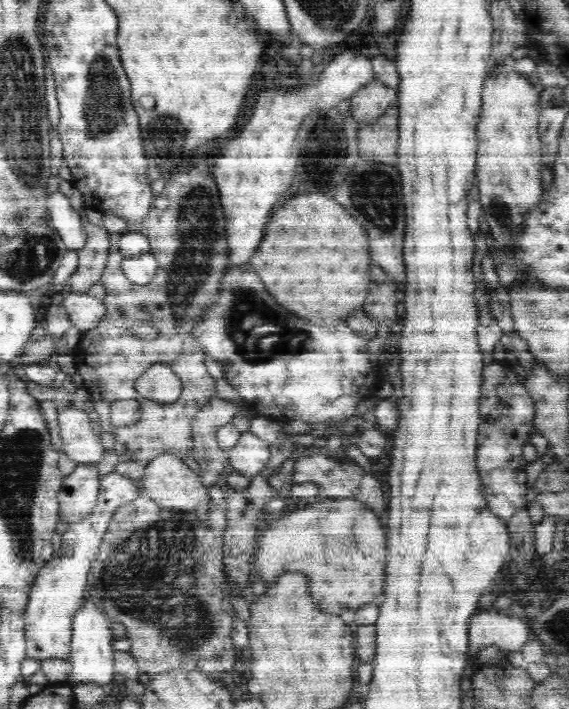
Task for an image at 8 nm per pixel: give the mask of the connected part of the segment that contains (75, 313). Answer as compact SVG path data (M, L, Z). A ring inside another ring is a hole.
M71 292L65 298L65 310L71 323L82 332L94 327L107 312L104 301L87 292Z

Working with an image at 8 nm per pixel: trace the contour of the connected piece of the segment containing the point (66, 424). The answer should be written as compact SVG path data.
M59 403L57 412L63 451L76 464L99 463L105 449L94 415L86 414L81 405L71 403Z

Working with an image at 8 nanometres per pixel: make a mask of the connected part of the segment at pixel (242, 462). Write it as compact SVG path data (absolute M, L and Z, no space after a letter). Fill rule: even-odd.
M246 432L241 434L236 446L226 450L226 456L234 471L255 477L266 468L272 454L268 442Z

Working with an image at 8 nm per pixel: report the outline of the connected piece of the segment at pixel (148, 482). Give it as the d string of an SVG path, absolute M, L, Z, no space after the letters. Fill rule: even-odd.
M162 456L150 461L145 468L144 490L146 496L150 497L162 509L176 510L178 512L189 512L202 522L208 520L210 512L209 490L196 474L182 460L174 456Z

